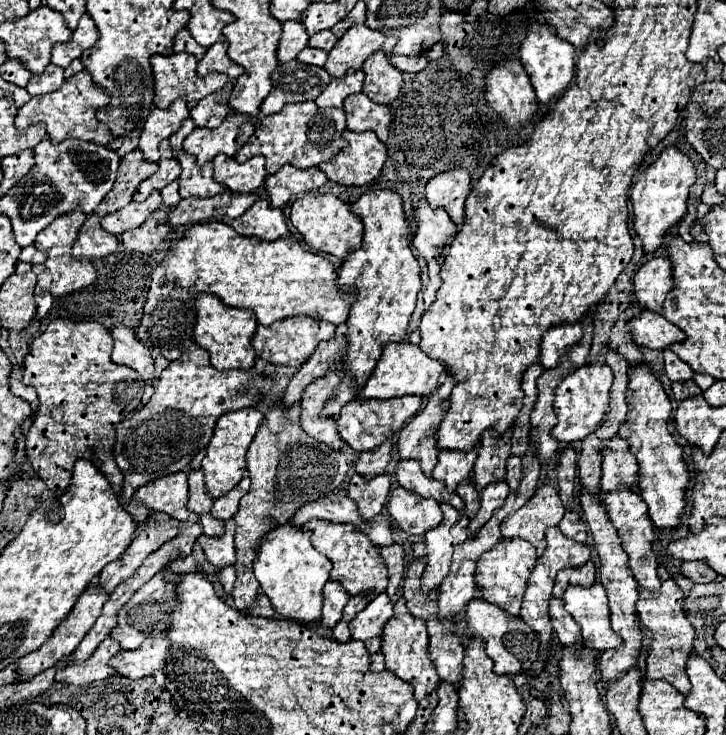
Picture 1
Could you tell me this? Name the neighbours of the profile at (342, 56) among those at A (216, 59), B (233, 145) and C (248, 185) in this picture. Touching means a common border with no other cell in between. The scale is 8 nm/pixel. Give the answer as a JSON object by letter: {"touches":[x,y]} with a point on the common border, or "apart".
{"A":"apart","B":"apart","C":"apart"}

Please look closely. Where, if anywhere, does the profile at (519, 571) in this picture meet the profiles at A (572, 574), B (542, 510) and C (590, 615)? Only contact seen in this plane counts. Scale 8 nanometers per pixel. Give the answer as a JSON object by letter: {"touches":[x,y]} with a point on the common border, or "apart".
{"A":"apart","B":{"touches":[524,540]},"C":"apart"}

